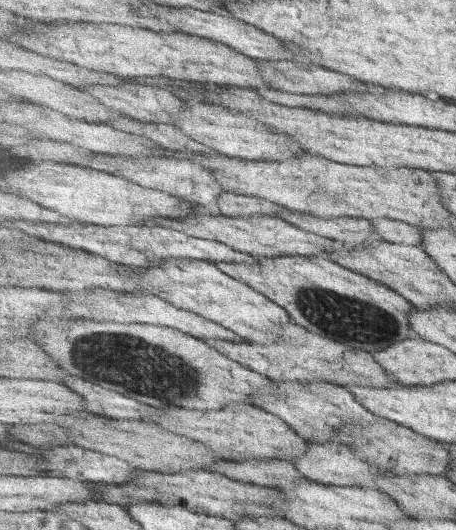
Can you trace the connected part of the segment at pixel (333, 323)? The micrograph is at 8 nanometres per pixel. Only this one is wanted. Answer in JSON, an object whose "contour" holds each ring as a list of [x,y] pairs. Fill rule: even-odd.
{"contour":[[[257,256],[255,262],[217,261],[214,264],[284,307],[293,323],[353,348],[373,352],[417,337],[408,318],[410,311],[417,307],[403,294],[327,256]]]}

